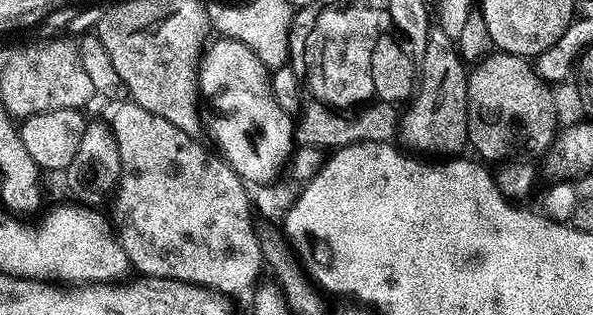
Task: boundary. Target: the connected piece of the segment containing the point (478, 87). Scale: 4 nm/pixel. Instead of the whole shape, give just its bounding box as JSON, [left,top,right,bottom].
[467,51,560,161]

